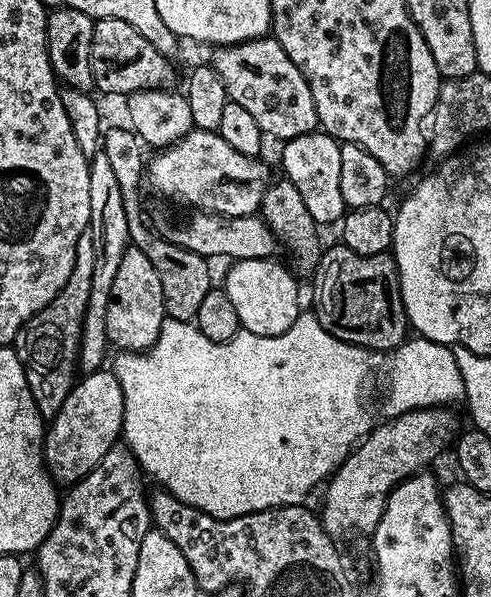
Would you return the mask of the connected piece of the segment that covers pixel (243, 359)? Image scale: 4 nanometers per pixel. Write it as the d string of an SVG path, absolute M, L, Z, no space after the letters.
M302 315L291 323L283 335L255 335L244 331L236 333L229 341L215 343L199 331L196 324L188 321L180 321L169 317L159 331L157 342L140 353L121 351L111 364L111 372L119 379L119 387L123 387L123 423L121 431L124 444L133 452L141 466L142 474L146 478L154 477L164 492L175 495L183 503L195 507L212 517L242 517L255 511L274 509L280 505L299 505L306 499L305 496L324 482L326 478L337 472L337 469L348 459L349 454L357 448L358 444L365 440L375 428L373 421L373 388L377 381L381 384L381 409L386 418L398 417L404 413L410 413L416 409L439 409L453 407L464 402L465 388L463 387L463 375L459 371L459 363L455 359L453 349L443 343L435 343L431 339L420 335L413 335L406 339L402 345L398 345L392 351L374 351L365 349L362 345L347 343L343 339L335 339L331 331L321 326L321 321L315 315Z

